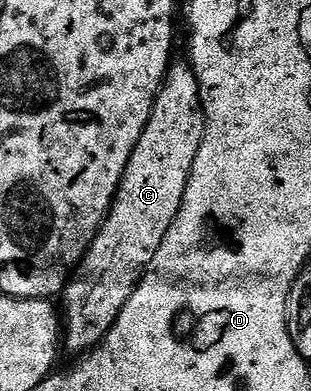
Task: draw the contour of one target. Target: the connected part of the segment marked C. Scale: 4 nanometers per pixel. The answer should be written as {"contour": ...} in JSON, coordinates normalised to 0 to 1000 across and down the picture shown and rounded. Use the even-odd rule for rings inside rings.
{"contour":[[[547,164],[543,184],[531,189],[531,215],[498,253],[486,304],[473,304],[473,325],[460,325],[460,345],[447,345],[447,366],[434,366],[434,386],[395,437],[363,524],[305,611],[286,624],[283,642],[260,655],[260,670],[235,691],[209,729],[209,747],[193,752],[190,808],[203,824],[203,882],[244,908],[270,908],[312,890],[350,854],[370,816],[383,816],[383,795],[408,785],[408,765],[421,765],[486,662],[498,662],[511,621],[524,621],[537,591],[550,591],[550,570],[563,570],[563,550],[588,519],[614,427],[627,417],[627,396],[640,396],[659,343],[659,286],[646,271],[633,194],[617,164],[592,164]]]}

